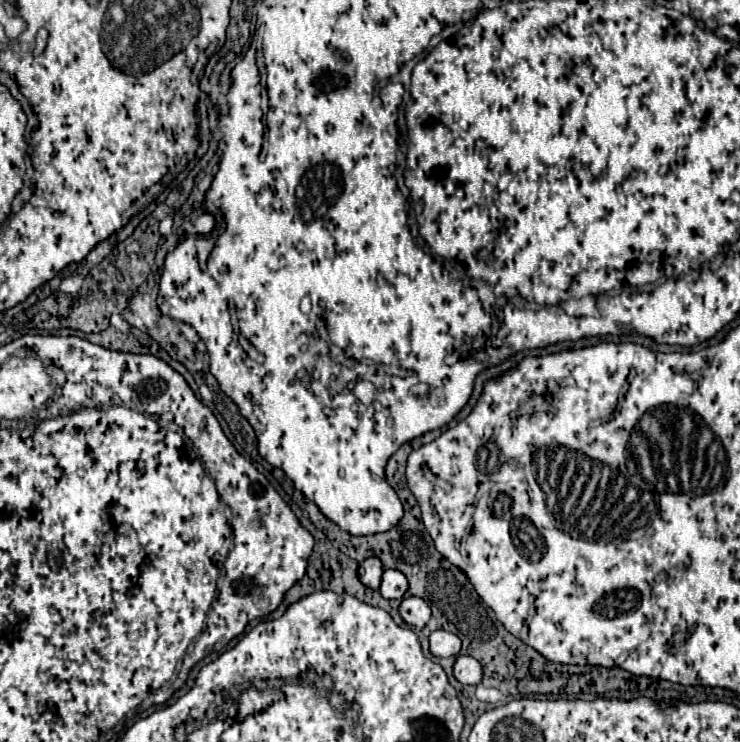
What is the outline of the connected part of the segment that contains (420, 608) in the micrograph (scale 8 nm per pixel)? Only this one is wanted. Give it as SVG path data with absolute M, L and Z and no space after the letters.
M404 598L400 604L400 616L414 628L424 628L430 620L430 608L422 598Z

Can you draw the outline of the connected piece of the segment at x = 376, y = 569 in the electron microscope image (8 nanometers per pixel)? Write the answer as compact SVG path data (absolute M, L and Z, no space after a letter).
M366 558L358 568L358 578L364 586L378 590L380 580L382 580L382 572L384 572L384 566L378 558Z

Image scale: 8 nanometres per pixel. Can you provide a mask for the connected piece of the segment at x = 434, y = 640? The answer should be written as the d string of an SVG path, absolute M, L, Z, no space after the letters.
M434 630L434 632L430 634L430 652L432 652L434 656L444 656L444 658L448 658L448 656L458 656L460 646L462 646L460 638L458 638L456 634L452 634L452 632Z

